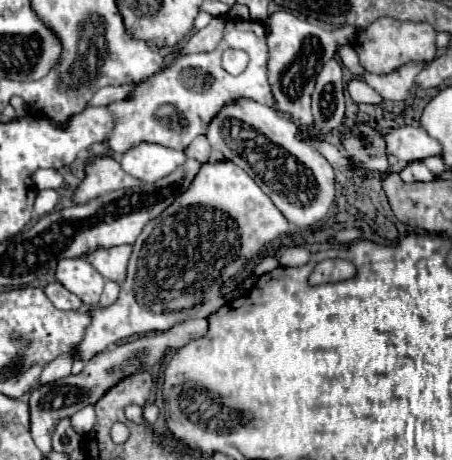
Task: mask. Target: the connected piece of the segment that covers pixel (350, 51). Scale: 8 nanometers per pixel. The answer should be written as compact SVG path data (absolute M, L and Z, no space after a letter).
M342 46L338 50L338 56L342 60L342 64L352 72L352 74L358 74L358 70L354 70L354 66L358 68L358 56L356 56L356 50L352 46Z

